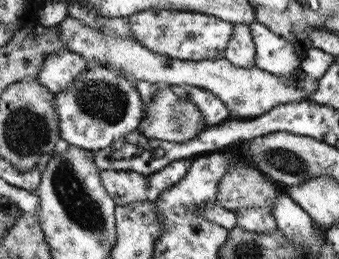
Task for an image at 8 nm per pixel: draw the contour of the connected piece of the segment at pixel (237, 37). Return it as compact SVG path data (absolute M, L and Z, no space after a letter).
M236 24L223 57L240 68L256 66L255 41L248 24Z

